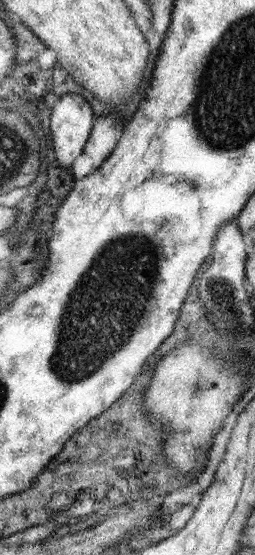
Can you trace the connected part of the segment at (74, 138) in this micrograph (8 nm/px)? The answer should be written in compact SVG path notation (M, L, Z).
M76 94L62 96L54 105L49 129L54 140L54 156L66 174L74 159L82 154L96 115L91 104Z

